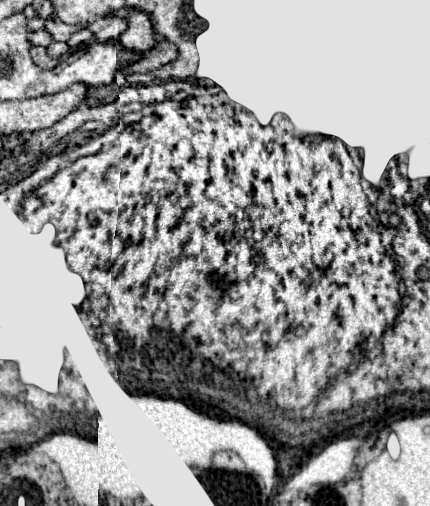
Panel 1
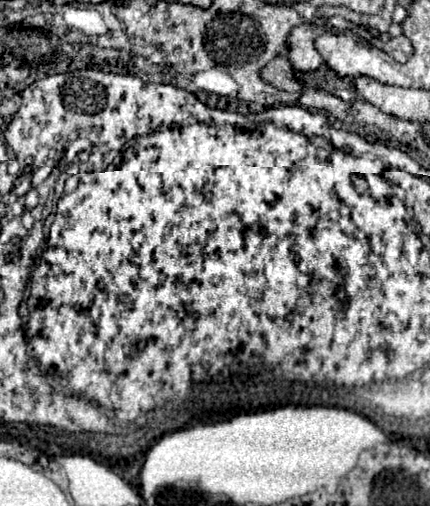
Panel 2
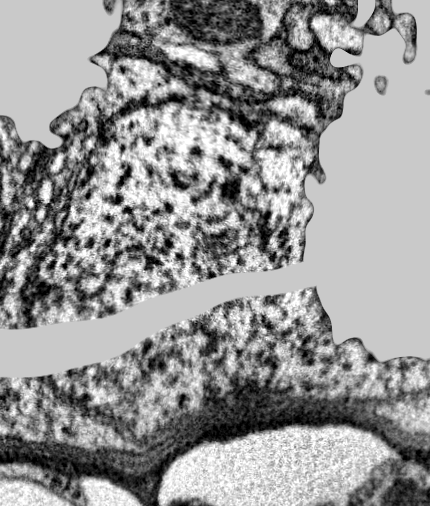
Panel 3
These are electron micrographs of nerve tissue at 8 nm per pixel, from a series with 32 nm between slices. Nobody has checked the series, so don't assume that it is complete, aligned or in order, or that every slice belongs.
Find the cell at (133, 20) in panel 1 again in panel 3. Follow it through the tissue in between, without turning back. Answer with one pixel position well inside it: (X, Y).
(297, 19)

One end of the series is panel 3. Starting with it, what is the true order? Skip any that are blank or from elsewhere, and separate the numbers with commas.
3, 2, 1

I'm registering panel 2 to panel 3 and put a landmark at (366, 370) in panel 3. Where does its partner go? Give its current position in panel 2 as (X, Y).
(350, 350)

